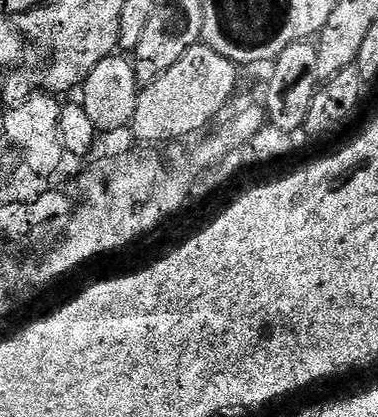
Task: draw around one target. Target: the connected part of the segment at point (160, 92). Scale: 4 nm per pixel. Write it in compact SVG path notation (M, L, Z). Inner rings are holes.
M204 43L188 47L183 57L168 67L160 79L152 79L152 83L139 88L136 111L129 124L135 139L154 147L157 141L178 141L193 133L201 134L205 125L213 126L219 120L218 112L229 101L238 83L238 73L239 66L220 55L220 51L212 51L212 47Z

